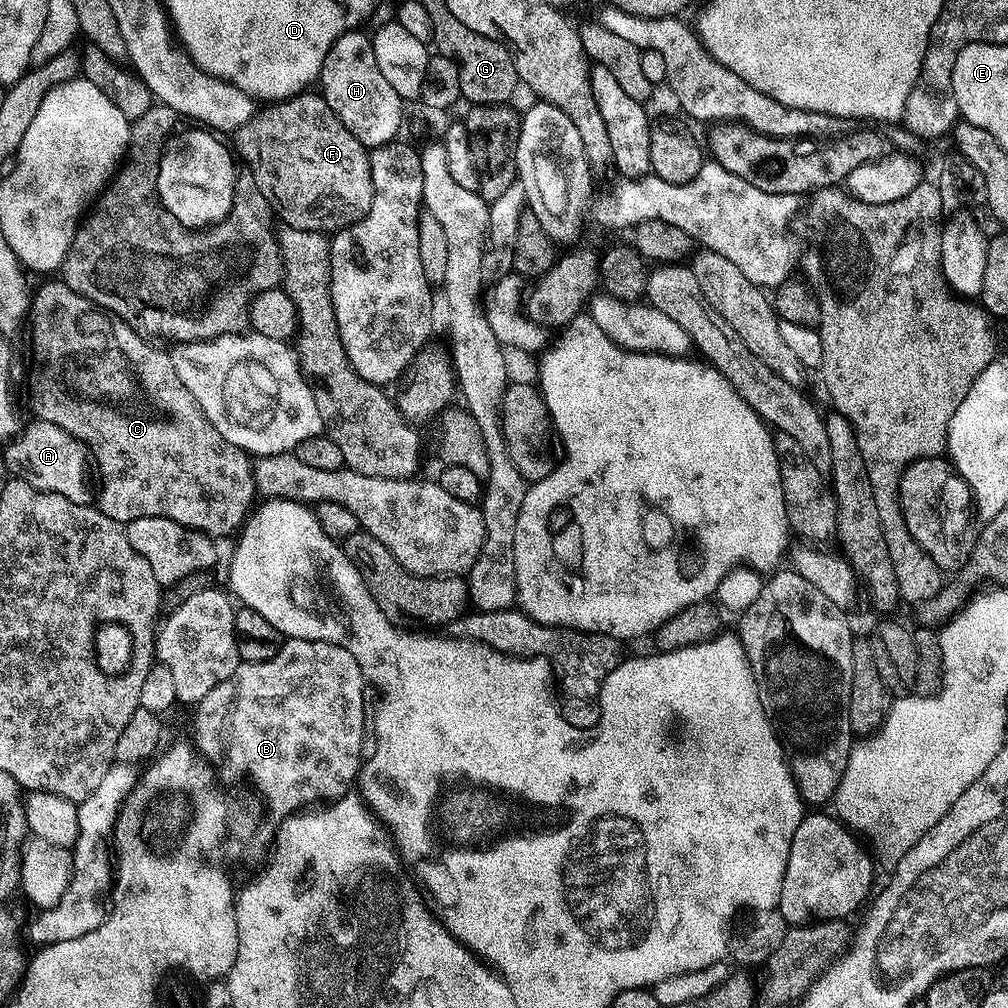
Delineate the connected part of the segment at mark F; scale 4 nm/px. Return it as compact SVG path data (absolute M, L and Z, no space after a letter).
M305 90L288 100L269 103L257 110L250 122L236 129L234 139L235 155L242 164L244 159L245 166L252 171L252 180L256 183L255 191L259 199L265 205L272 204L274 211L281 211L280 216L287 227L301 228L303 232L327 229L329 233L335 234L342 228L357 224L370 210L374 186L370 174L369 149L358 142L358 138L354 138L354 134L350 134L346 126L342 126L338 114L330 110L323 95Z

